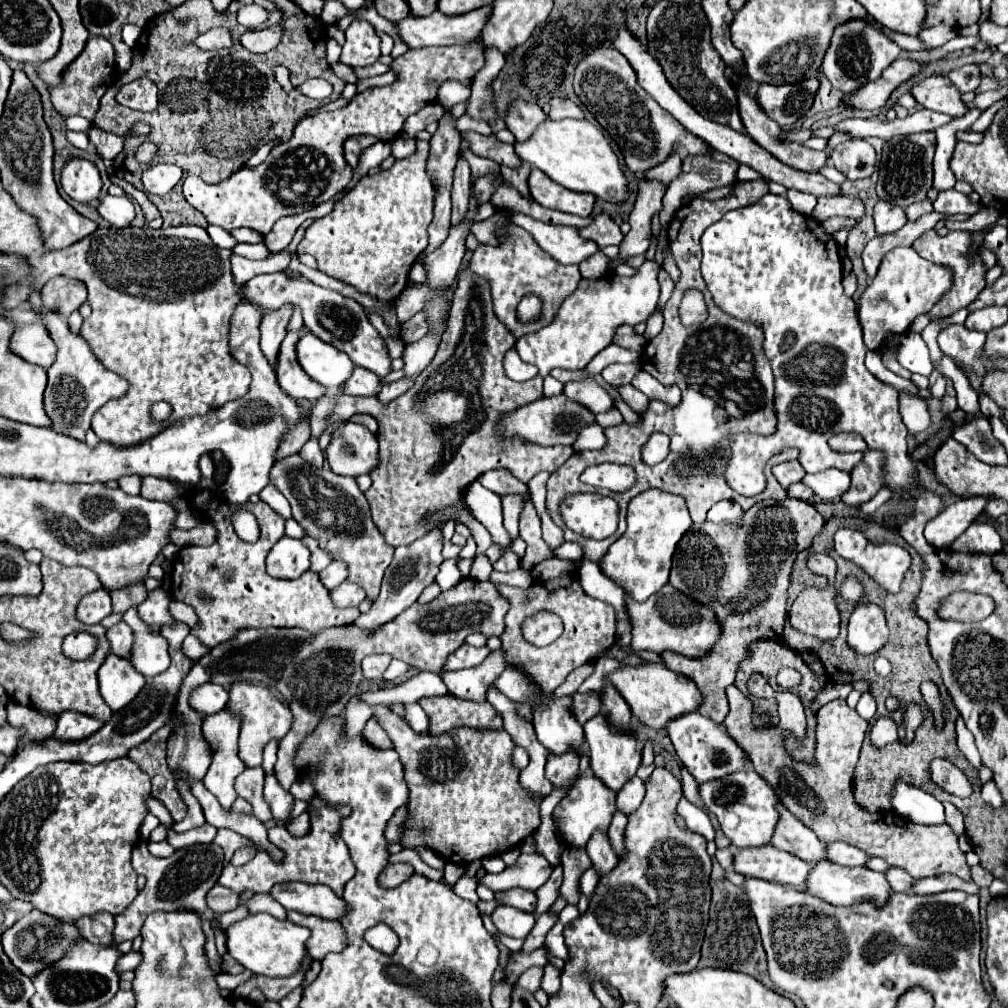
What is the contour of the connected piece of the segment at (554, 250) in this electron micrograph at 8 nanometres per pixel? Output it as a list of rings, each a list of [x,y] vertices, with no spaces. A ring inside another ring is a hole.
[[[511,215],[511,219],[515,225],[529,231],[533,239],[537,241],[537,245],[563,265],[569,265],[569,263],[577,265],[599,249],[597,243],[589,243],[581,239],[575,227],[549,225],[549,223],[541,223],[527,215]]]

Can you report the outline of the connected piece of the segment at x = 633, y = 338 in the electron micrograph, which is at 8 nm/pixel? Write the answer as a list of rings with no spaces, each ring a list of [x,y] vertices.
[[[625,325],[625,327],[619,327],[619,329],[617,329],[617,333],[615,333],[615,337],[613,337],[613,343],[621,345],[621,347],[625,347],[625,349],[631,349],[631,351],[639,351],[639,353],[641,353],[641,351],[645,349],[647,339],[645,339],[643,335],[637,335],[637,333],[633,331],[633,327]]]

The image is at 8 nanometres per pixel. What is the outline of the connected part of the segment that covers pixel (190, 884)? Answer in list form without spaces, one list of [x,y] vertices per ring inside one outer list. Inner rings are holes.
[[[139,841],[133,849],[131,863],[133,863],[135,873],[145,875],[147,883],[145,883],[143,891],[139,891],[139,895],[133,899],[133,903],[121,915],[117,915],[117,925],[113,931],[113,937],[117,939],[117,943],[133,941],[135,937],[139,937],[147,915],[157,909],[175,911],[175,905],[177,905],[177,909],[187,909],[187,911],[195,911],[195,913],[203,915],[207,911],[205,895],[217,883],[221,869],[223,869],[223,851],[221,851],[221,847],[217,847],[213,843],[189,845],[189,847],[175,851],[167,859],[159,859],[149,853],[145,841]]]

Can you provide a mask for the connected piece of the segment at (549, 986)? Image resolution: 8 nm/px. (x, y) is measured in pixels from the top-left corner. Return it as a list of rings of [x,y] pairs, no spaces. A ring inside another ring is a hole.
[[[547,965],[545,967],[545,975],[543,975],[543,991],[551,997],[551,995],[557,995],[559,989],[561,989],[561,971],[555,969],[553,965]]]

